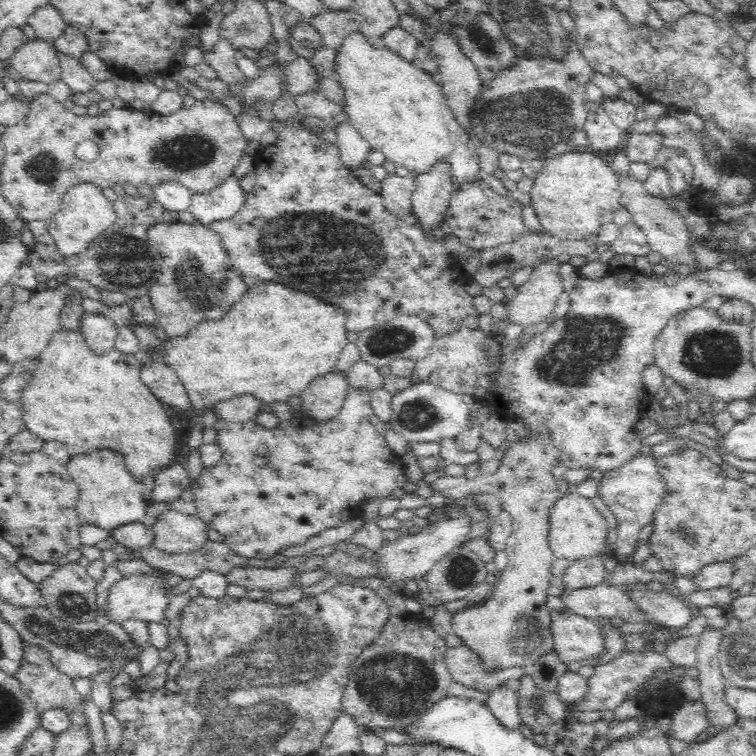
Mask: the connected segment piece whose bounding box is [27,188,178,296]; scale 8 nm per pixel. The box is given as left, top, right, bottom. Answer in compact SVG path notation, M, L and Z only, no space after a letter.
M119 188L116 195L114 208L118 220L95 238L80 254L69 257L63 255L49 232L35 238L35 247L29 252L27 262L36 271L39 288L46 287L46 282L52 278L63 282L70 276L74 276L78 280L88 280L96 288L108 289L113 293L126 292L129 296L149 294L158 273L156 262L158 256L156 250L153 250L146 240L148 228L160 222L176 222L178 213L164 208L156 199L146 198L141 194L131 196Z

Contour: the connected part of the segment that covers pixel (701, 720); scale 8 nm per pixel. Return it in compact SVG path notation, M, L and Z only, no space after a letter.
M685 700L670 716L670 728L662 735L668 740L693 743L699 734L705 732L706 717L700 701Z

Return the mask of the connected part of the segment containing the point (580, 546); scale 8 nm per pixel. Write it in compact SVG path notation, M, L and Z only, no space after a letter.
M577 492L562 495L550 513L549 541L555 558L576 561L585 558L608 556L608 536L612 535L606 518L596 509L590 499Z

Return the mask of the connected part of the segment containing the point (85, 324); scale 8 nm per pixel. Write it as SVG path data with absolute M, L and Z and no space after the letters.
M83 316L79 329L84 332L86 343L94 354L107 354L115 348L118 328L110 318Z

